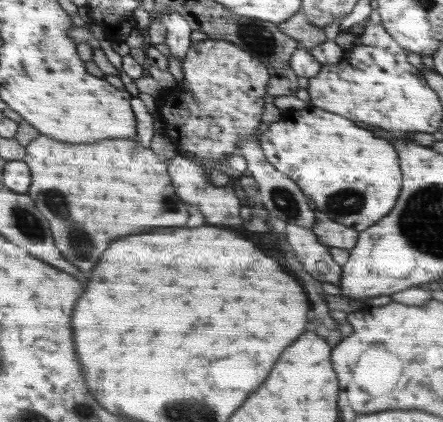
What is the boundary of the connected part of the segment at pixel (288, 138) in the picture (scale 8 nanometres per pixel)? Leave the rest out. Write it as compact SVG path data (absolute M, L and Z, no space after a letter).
M313 104L297 111L295 120L287 120L287 117L265 126L265 131L259 138L266 159L279 172L291 176L291 180L299 180L299 188L307 192L307 198L315 202L316 210L319 210L332 220L357 230L365 231L373 226L383 216L387 216L395 203L402 188L401 158L393 144L387 139L375 138L369 130L355 126L355 122L339 116L334 112L317 110Z

